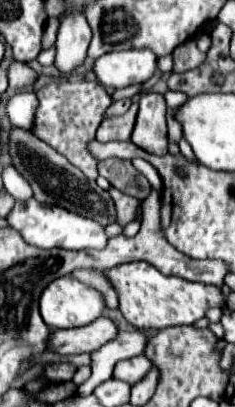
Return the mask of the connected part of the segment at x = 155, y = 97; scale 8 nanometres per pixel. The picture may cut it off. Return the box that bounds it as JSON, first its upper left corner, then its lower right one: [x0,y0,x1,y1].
[131,92,167,154]

